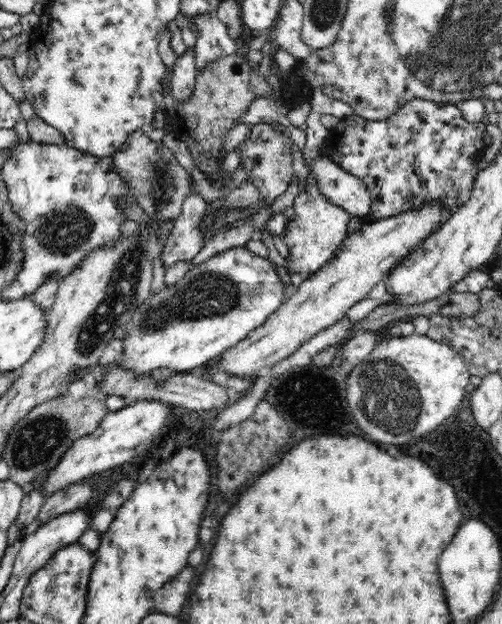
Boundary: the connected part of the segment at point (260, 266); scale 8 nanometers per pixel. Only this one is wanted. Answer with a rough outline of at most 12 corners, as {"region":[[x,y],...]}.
{"region":[[217,253],[124,326],[137,375],[203,366],[287,302],[273,263]]}

